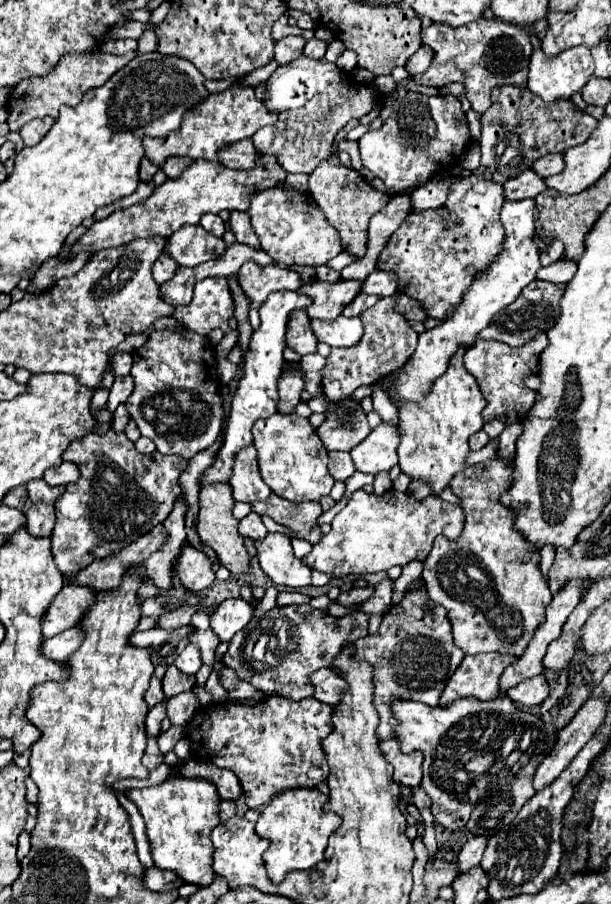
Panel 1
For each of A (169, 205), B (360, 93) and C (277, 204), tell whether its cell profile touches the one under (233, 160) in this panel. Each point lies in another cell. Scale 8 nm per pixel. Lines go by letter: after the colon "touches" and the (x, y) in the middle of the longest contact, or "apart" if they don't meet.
A: touches (241, 169)
B: touches (255, 147)
C: apart

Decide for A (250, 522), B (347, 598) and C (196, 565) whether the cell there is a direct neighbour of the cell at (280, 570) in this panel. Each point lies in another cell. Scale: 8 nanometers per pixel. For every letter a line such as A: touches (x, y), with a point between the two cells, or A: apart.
A: touches (261, 539)
B: apart
C: apart

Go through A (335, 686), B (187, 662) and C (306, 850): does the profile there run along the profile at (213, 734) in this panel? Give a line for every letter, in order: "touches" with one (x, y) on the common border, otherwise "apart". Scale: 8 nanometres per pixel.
A: touches (322, 702)
B: apart
C: touches (288, 789)

